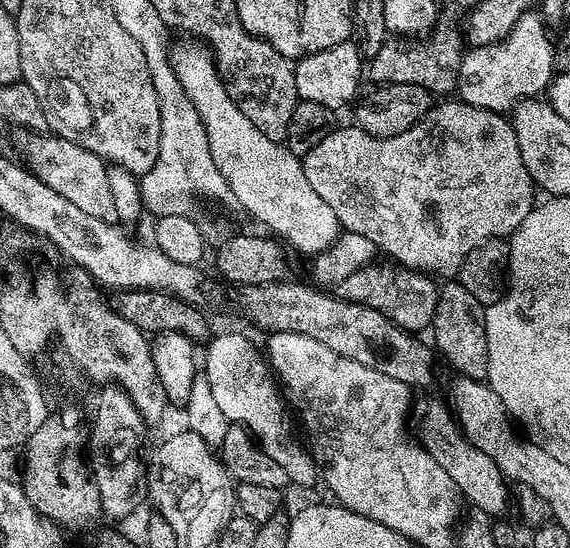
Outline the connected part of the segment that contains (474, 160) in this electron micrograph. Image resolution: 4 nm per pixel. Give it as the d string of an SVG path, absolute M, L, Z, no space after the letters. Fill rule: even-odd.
M460 98L449 99L453 100L438 103L424 120L391 138L372 136L356 126L338 126L303 157L311 190L335 210L335 218L344 231L363 234L363 238L377 247L378 253L386 252L390 261L404 269L428 272L434 278L456 277L471 250L488 240L512 236L519 222L535 206L535 185L531 174L527 174L527 166L523 166L523 154L519 154L512 123L500 112L472 108ZM424 195L433 196L434 205L425 208ZM405 220L409 224L433 224L441 220L441 228L405 228Z

